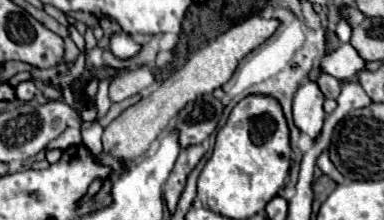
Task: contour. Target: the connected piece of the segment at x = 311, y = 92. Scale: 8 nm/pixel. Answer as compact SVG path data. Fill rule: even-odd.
M307 82L297 90L297 96L293 100L293 120L295 126L311 136L313 140L319 138L321 128L323 128L323 94L319 92L315 82Z

